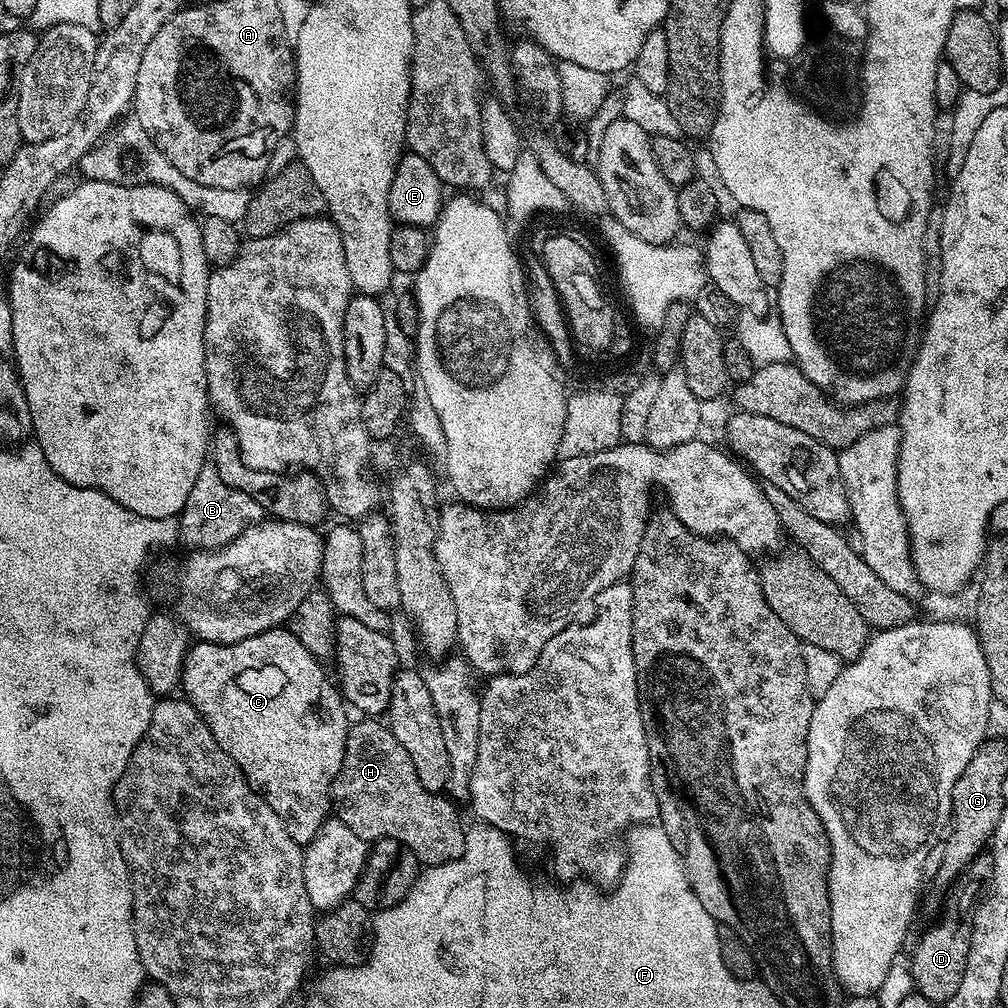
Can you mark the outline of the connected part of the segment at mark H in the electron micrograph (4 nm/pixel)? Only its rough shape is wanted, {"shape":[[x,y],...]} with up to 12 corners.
{"shape":[[387,723],[348,729],[335,819],[421,865],[464,853],[447,795],[418,782]]}

